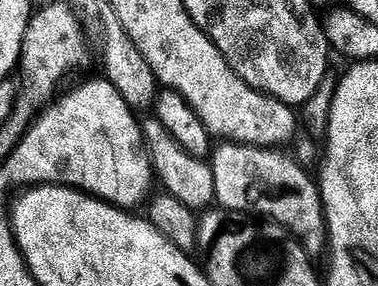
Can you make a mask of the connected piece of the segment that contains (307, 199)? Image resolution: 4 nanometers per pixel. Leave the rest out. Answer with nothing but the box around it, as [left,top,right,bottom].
[209,144,329,259]

